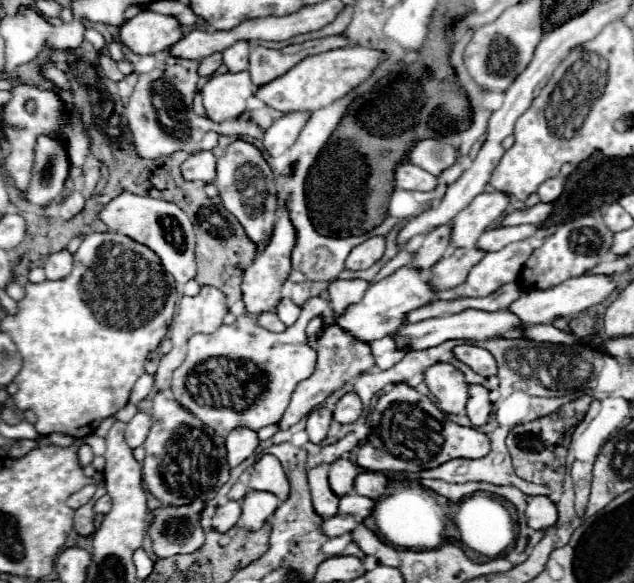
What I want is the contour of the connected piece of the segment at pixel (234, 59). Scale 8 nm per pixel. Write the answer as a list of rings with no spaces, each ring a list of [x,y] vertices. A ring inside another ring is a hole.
[[[238,41],[232,47],[228,47],[222,55],[224,55],[224,65],[228,67],[230,73],[244,71],[244,69],[248,69],[250,45],[248,45],[248,41]]]

